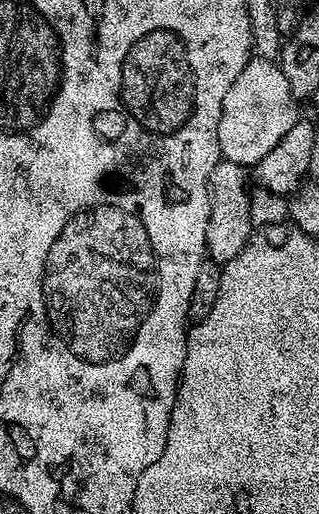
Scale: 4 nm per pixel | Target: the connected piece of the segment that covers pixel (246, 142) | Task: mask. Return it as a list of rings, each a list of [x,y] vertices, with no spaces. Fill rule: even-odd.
[[[249,59],[248,65],[226,90],[222,114],[218,122],[218,142],[223,159],[251,166],[257,164],[278,142],[282,134],[294,126],[298,118],[298,101],[292,96],[290,84],[276,60]]]

